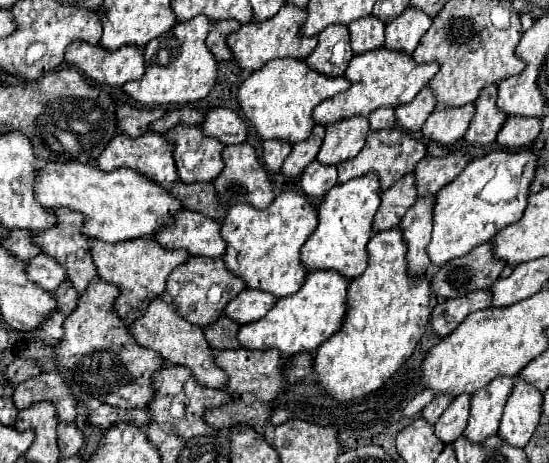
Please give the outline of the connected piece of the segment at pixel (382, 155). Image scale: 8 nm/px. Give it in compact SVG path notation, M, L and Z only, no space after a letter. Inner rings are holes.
M383 129L377 133L369 133L365 147L359 151L359 155L337 165L339 183L347 183L349 179L355 179L355 177L361 177L367 173L377 173L379 175L379 189L387 191L397 179L411 173L415 169L415 163L419 163L419 159L423 159L425 155L427 155L427 147L421 141L413 139L407 131Z

